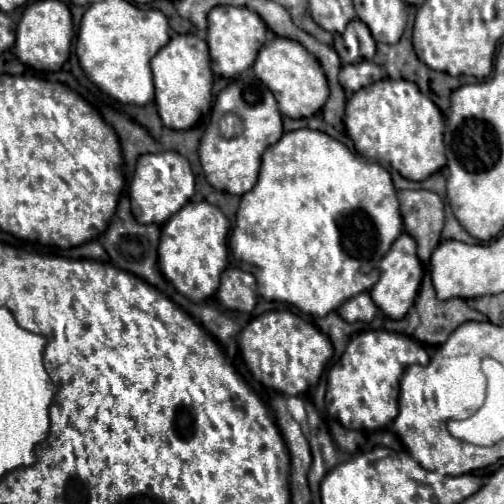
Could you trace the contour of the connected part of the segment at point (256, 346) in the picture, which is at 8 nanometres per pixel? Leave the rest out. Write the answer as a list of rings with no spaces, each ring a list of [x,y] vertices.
[[[265,312],[253,318],[237,336],[237,346],[251,374],[267,388],[285,396],[299,396],[317,386],[321,372],[333,356],[331,340],[313,324],[293,312]]]

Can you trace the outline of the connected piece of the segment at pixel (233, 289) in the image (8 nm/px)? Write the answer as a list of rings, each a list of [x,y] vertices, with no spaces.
[[[227,268],[221,276],[217,298],[229,310],[251,312],[257,304],[255,278],[241,268]]]

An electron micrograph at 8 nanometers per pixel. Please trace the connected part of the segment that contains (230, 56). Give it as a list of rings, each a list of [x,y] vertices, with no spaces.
[[[235,6],[213,8],[209,12],[209,30],[207,30],[207,44],[209,44],[213,72],[223,78],[233,78],[245,72],[255,62],[255,56],[263,46],[265,38],[267,38],[267,26],[259,14]]]

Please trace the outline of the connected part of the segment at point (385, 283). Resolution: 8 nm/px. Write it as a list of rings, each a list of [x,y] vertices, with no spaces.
[[[405,232],[393,242],[391,250],[387,252],[387,256],[383,256],[383,260],[379,262],[379,280],[377,284],[369,290],[373,302],[383,310],[385,316],[389,316],[391,320],[401,320],[407,310],[413,306],[415,302],[415,296],[417,296],[417,290],[419,290],[419,284],[421,284],[421,276],[423,276],[423,270],[421,270],[421,262],[417,258],[417,244],[415,240],[411,240],[411,236],[407,236]]]

